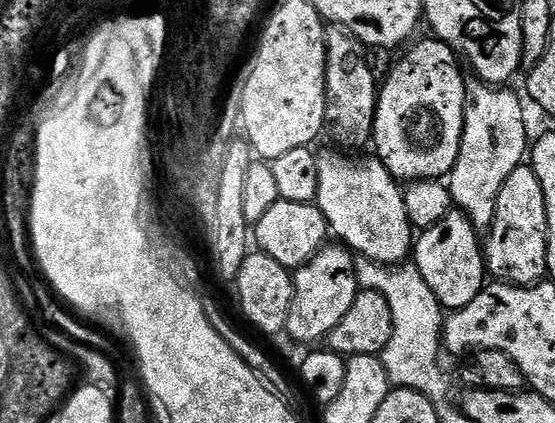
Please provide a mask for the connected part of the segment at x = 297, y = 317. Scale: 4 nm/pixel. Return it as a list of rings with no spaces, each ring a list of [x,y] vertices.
[[[339,244],[331,245],[319,249],[306,265],[295,270],[286,333],[296,341],[323,342],[328,333],[338,327],[342,315],[350,311],[350,303],[356,298],[358,286],[353,254]]]

